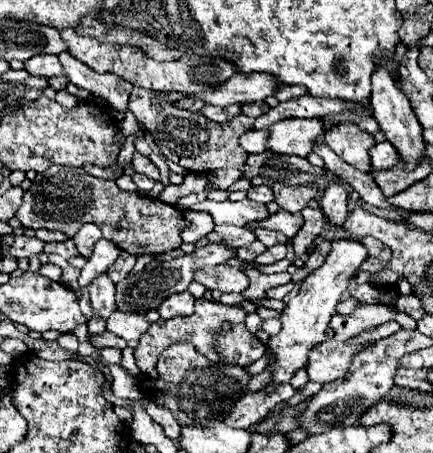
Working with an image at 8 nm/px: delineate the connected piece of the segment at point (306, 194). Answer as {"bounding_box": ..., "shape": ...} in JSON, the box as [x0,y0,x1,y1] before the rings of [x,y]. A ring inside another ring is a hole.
{"bounding_box":[271,184,317,212],"shape":[[[273,184],[271,190],[275,192],[275,202],[279,204],[281,210],[285,212],[301,212],[311,198],[317,194],[317,186],[283,186],[283,184]]]}

